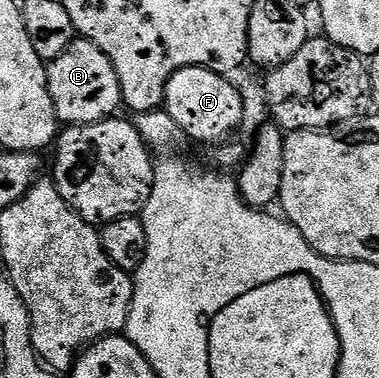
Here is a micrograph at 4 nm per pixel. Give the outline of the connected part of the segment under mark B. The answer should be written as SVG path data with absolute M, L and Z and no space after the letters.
M74 39L73 44L67 46L63 54L59 54L59 58L48 61L45 73L49 83L51 102L55 106L55 114L62 125L94 124L100 120L108 120L116 113L113 111L117 107L119 109L122 107L121 87L119 78L115 74L115 66L111 58L107 58L107 54L103 54L103 50L99 50L99 46L95 46L89 40Z

